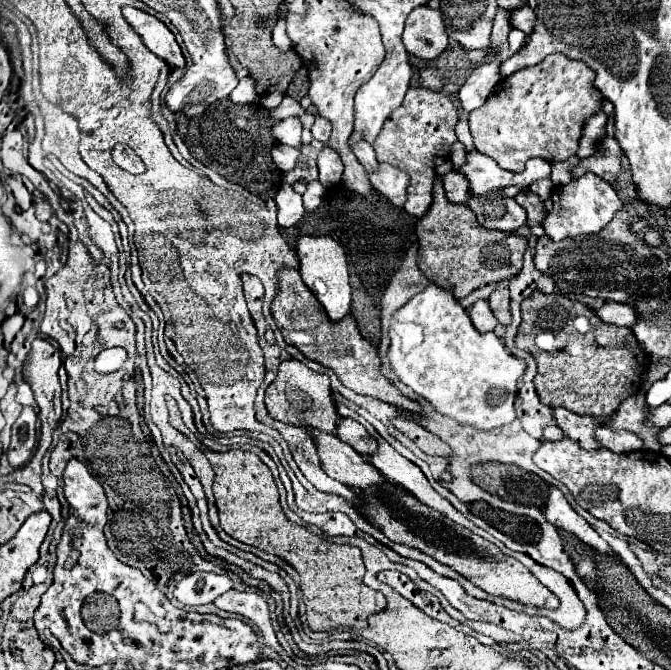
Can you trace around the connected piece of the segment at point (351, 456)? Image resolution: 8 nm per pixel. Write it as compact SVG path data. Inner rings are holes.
M310 431L310 435L318 445L318 457L320 457L322 469L332 479L356 489L366 489L382 481L382 473L376 471L350 445L342 443L334 433Z

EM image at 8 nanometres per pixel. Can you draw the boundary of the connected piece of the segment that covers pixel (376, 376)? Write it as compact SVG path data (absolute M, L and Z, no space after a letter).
M284 267L282 271L278 271L278 293L272 301L272 317L284 337L284 341L288 345L298 347L304 357L318 361L320 365L332 369L338 379L342 381L342 385L346 385L348 389L352 389L354 393L360 395L370 395L376 397L384 403L390 403L402 411L408 413L420 413L420 405L408 397L404 397L380 371L380 357L378 351L358 333L356 321L352 315L346 315L344 321L340 323L332 323L326 315L324 309L318 309L320 305L316 303L314 293L302 283L302 277L296 269L292 267Z

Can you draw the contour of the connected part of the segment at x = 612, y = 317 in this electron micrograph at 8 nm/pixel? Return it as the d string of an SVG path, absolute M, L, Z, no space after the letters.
M606 301L600 309L594 309L594 313L604 321L620 327L632 327L636 321L636 311L630 305L624 303L610 303Z

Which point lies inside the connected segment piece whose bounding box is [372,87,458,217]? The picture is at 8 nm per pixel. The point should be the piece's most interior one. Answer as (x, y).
(422, 128)

